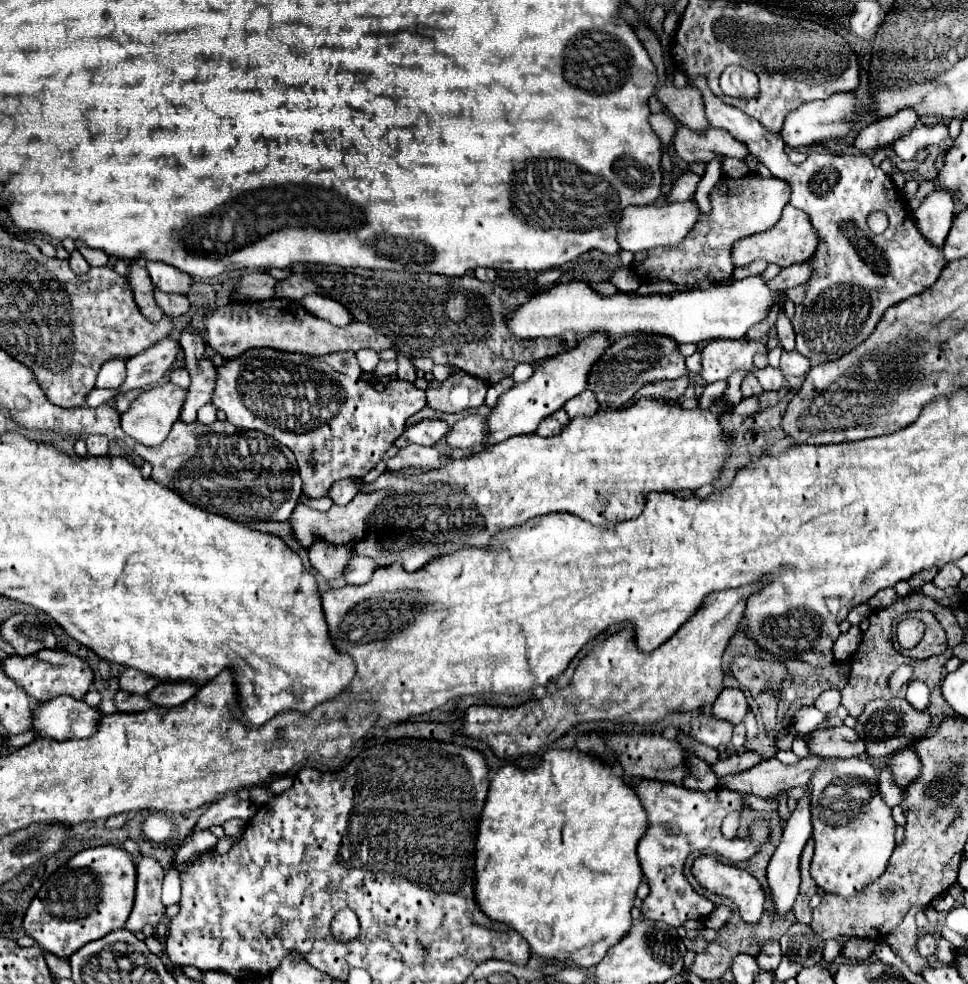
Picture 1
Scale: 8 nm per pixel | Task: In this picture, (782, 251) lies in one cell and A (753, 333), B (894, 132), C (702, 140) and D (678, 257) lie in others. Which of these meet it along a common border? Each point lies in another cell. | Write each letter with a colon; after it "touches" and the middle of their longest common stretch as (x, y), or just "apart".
A: apart
B: apart
C: apart
D: touches (754, 234)

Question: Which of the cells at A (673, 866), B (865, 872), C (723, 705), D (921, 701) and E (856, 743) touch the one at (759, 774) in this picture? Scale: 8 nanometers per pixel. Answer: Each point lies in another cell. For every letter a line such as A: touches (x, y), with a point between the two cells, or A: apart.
A: touches (731, 789)
B: touches (815, 771)
C: apart
D: apart
E: touches (817, 755)

